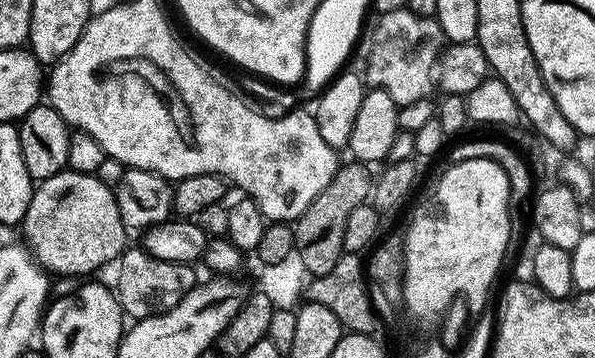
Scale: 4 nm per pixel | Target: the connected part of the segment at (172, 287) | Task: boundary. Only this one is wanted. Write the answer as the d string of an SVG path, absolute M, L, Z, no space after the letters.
M141 247L127 248L126 252L116 262L118 268L118 289L116 296L122 304L122 312L127 318L141 319L155 317L166 313L188 295L188 291L196 284L194 265L168 263L164 259L156 259L151 253Z

